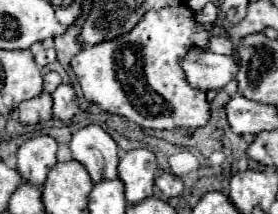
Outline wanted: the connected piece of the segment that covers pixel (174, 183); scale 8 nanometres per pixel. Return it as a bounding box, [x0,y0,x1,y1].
[155,172,183,198]

